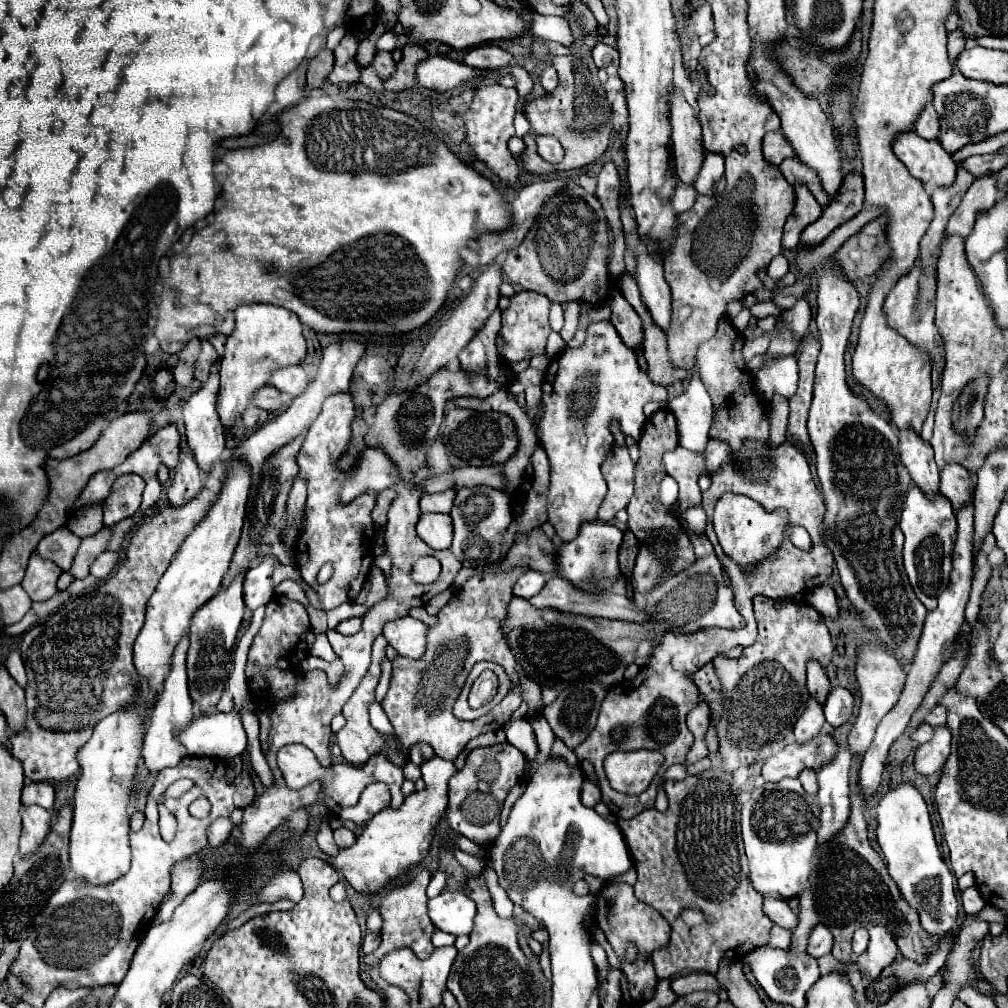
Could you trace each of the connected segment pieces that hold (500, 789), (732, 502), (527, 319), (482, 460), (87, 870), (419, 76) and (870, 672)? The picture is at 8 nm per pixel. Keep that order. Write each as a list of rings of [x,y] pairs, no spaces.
[[[510,744],[474,748],[466,758],[464,768],[448,782],[450,804],[446,810],[446,820],[450,828],[476,844],[494,840],[500,834],[500,812],[504,798],[514,784],[522,782],[524,766],[526,758]]]
[[[724,494],[716,502],[714,508],[714,532],[718,536],[718,542],[722,550],[732,556],[740,566],[750,566],[766,556],[770,556],[782,540],[784,532],[784,520],[786,512],[784,510],[772,510],[766,512],[764,506],[760,506],[756,500],[740,494]]]
[[[524,290],[524,292],[518,292],[510,298],[510,306],[502,312],[502,338],[504,338],[502,358],[506,362],[524,360],[524,354],[530,352],[534,356],[546,348],[548,334],[552,332],[548,312],[550,312],[550,300],[538,292]]]
[[[450,408],[442,424],[442,434],[452,468],[504,464],[516,454],[520,444],[514,420],[502,412],[470,412],[464,408]]]
[[[126,708],[100,720],[92,738],[78,752],[82,776],[74,794],[74,824],[70,834],[70,870],[92,886],[106,886],[130,868],[130,790],[140,760],[142,736],[148,716]]]
[[[438,54],[438,56],[430,56],[418,62],[414,78],[420,88],[428,88],[434,92],[446,92],[446,90],[460,86],[462,82],[470,82],[484,74],[486,72],[474,70],[472,66],[460,64],[448,56]]]
[[[870,642],[870,644],[860,646],[858,650],[860,650],[860,660],[856,664],[856,678],[860,682],[862,704],[860,704],[860,714],[854,722],[854,728],[848,736],[848,744],[852,746],[852,754],[864,754],[866,752],[866,748],[870,746],[870,742],[874,738],[876,726],[900,700],[900,694],[904,690],[906,676],[908,676],[906,668],[892,654],[888,654],[884,648],[880,648],[880,644]]]

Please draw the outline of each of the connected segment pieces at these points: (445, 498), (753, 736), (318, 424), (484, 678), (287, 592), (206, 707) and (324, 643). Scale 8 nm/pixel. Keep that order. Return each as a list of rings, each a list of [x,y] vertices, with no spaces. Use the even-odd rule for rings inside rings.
[[[456,490],[426,494],[420,498],[420,510],[422,510],[422,514],[424,512],[446,512],[446,514],[450,514],[450,510],[454,506],[454,498],[456,498]]]
[[[756,596],[754,616],[758,622],[758,640],[746,646],[738,660],[724,656],[712,660],[724,696],[714,728],[720,742],[722,770],[726,772],[754,764],[762,746],[784,740],[804,710],[804,700],[808,700],[806,660],[816,658],[828,666],[834,650],[824,618],[806,602]]]
[[[340,392],[326,398],[322,412],[312,422],[298,454],[298,466],[300,466],[298,478],[308,480],[308,500],[306,500],[306,526],[300,540],[294,546],[294,562],[298,564],[304,582],[312,586],[314,592],[318,594],[324,612],[340,604],[346,604],[348,600],[356,600],[364,588],[370,566],[374,562],[372,550],[367,544],[362,543],[360,527],[365,526],[365,522],[372,522],[370,512],[376,504],[376,496],[368,492],[352,500],[352,504],[346,506],[336,504],[336,492],[340,490],[340,480],[344,478],[344,474],[336,466],[336,460],[340,454],[344,454],[344,448],[348,448],[348,440],[352,436],[350,432],[352,420],[354,420],[354,402],[350,392]],[[326,562],[332,564],[334,572],[326,584],[318,584],[316,582],[318,570]]]
[[[484,670],[470,690],[470,696],[468,696],[470,706],[488,704],[496,696],[496,692],[498,692],[498,676],[492,670]]]
[[[284,580],[282,584],[278,584],[278,594],[288,596],[288,598],[292,598],[292,600],[300,600],[300,602],[306,606],[306,594],[304,594],[304,590],[300,588],[300,584],[294,582],[294,580]]]
[[[240,570],[228,588],[220,588],[220,592],[210,598],[206,604],[202,604],[190,624],[190,650],[188,650],[188,684],[190,684],[190,696],[194,704],[200,708],[200,712],[214,710],[216,702],[222,696],[224,682],[230,672],[230,650],[236,642],[236,632],[242,624],[244,616],[244,604],[242,604],[242,582],[244,582],[246,570]]]
[[[316,634],[314,644],[308,648],[308,652],[310,652],[310,656],[316,656],[316,658],[322,658],[322,660],[328,660],[328,662],[332,662],[336,658],[326,634]]]

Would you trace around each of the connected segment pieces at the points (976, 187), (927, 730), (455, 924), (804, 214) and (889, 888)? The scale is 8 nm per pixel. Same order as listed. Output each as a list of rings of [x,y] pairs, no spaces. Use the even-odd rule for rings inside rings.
[[[992,176],[976,178],[976,184],[972,184],[972,188],[968,188],[958,210],[950,216],[942,242],[950,236],[960,236],[962,240],[966,240],[966,236],[970,236],[974,230],[976,218],[980,214],[988,212],[996,204],[996,200],[998,200],[996,180]]]
[[[920,724],[916,730],[912,730],[910,738],[912,738],[914,742],[918,742],[918,744],[924,744],[924,742],[928,742],[928,740],[932,738],[932,732],[934,732],[932,726],[928,726],[928,724]]]
[[[446,890],[428,900],[428,916],[438,930],[462,936],[472,932],[476,904],[462,890]]]
[[[794,186],[794,190],[796,190],[796,208],[785,222],[782,238],[782,247],[788,250],[796,249],[800,234],[806,226],[812,224],[818,216],[822,216],[822,206],[810,192],[806,192],[804,186]]]
[[[856,756],[852,760],[852,770],[850,770],[850,818],[846,822],[846,826],[832,836],[826,844],[820,846],[818,850],[818,862],[816,862],[816,876],[814,876],[814,898],[816,902],[816,912],[820,918],[820,924],[824,924],[828,930],[832,930],[834,936],[834,958],[838,962],[844,964],[844,970],[848,972],[848,978],[852,982],[852,986],[856,988],[856,994],[860,994],[860,972],[856,970],[856,964],[852,964],[852,934],[856,928],[870,928],[872,924],[886,924],[886,928],[892,932],[892,936],[896,938],[896,944],[902,952],[902,956],[916,960],[918,964],[924,964],[928,960],[928,956],[936,954],[940,950],[942,940],[952,940],[954,946],[954,934],[944,934],[944,936],[932,936],[930,932],[926,932],[924,928],[920,928],[920,916],[918,912],[904,900],[904,896],[900,894],[900,888],[894,884],[894,880],[888,874],[888,868],[882,860],[882,856],[870,846],[868,840],[868,822],[866,822],[866,802],[864,802],[864,794],[860,790],[860,780],[858,780],[858,772],[860,772],[860,756]]]

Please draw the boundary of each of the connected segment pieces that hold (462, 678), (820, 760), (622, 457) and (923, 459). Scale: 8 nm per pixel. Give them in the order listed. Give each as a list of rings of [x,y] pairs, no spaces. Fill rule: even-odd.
[[[480,566],[478,572],[468,578],[466,584],[452,596],[452,600],[438,612],[438,624],[428,628],[424,656],[420,660],[404,656],[396,656],[392,660],[390,690],[382,702],[382,708],[394,726],[394,734],[386,736],[386,742],[380,750],[380,754],[384,754],[392,764],[398,764],[400,768],[406,766],[410,746],[418,742],[434,746],[434,752],[438,752],[440,758],[454,760],[474,738],[474,728],[476,736],[490,732],[490,728],[500,730],[508,722],[510,714],[520,706],[520,694],[514,690],[480,720],[464,722],[452,712],[452,706],[464,688],[468,672],[480,660],[492,660],[504,666],[512,680],[518,682],[514,652],[508,646],[502,622],[508,618],[508,604],[514,598],[512,588],[524,572],[528,572],[528,566],[516,566],[508,572],[488,572],[488,566]]]
[[[818,734],[806,744],[786,744],[780,752],[772,754],[764,766],[762,776],[766,782],[780,782],[782,778],[798,778],[804,768],[822,768],[836,754],[836,742],[828,734]]]
[[[614,444],[602,462],[602,474],[608,484],[608,494],[598,510],[598,522],[610,522],[618,510],[624,510],[634,494],[634,462],[628,446]]]
[[[912,428],[900,430],[898,438],[900,438],[898,444],[900,460],[908,468],[912,482],[918,484],[918,488],[924,488],[928,496],[932,496],[932,492],[938,492],[938,482],[940,482],[932,446],[924,442],[922,436],[916,434]]]

